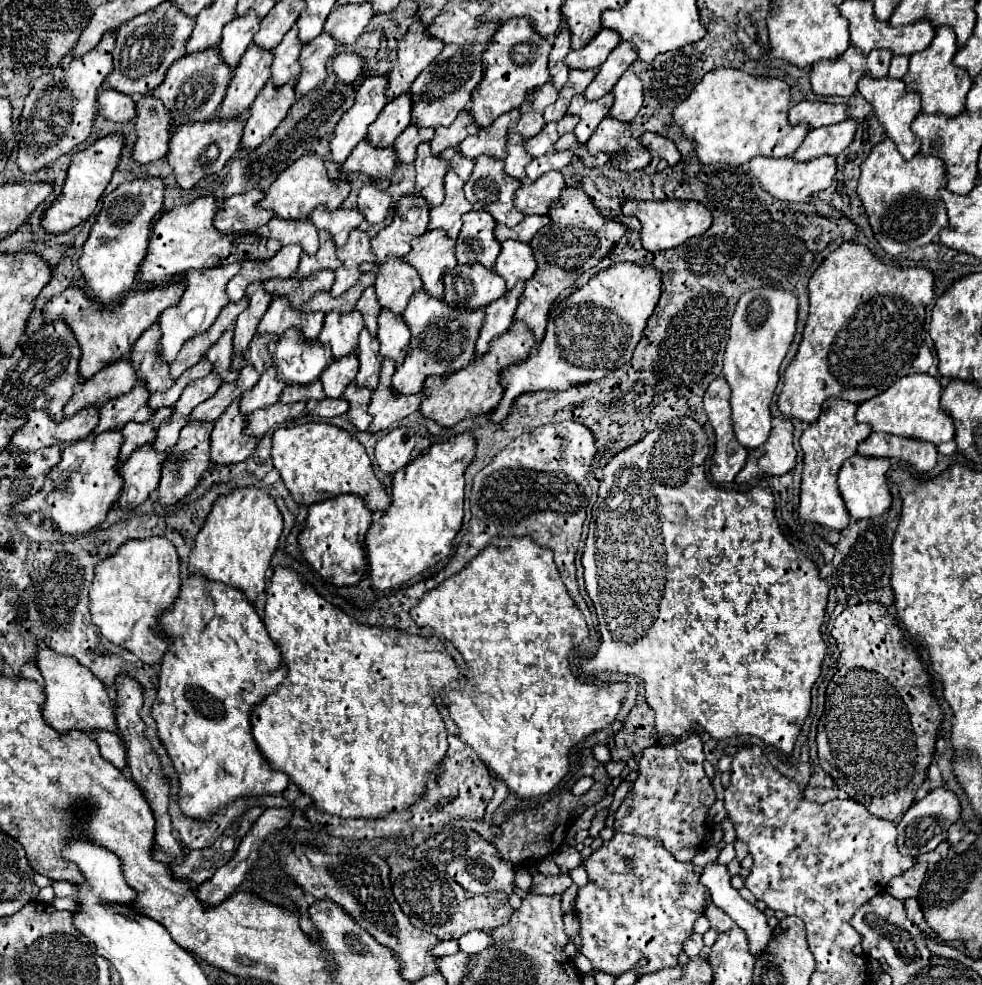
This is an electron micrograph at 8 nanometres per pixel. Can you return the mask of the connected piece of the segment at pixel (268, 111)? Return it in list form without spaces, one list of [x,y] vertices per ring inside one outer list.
[[[296,80],[288,82],[288,86],[282,86],[280,90],[276,90],[276,86],[266,84],[260,90],[242,130],[242,142],[240,142],[242,152],[248,154],[256,150],[272,136],[272,132],[276,130],[276,126],[282,122],[282,118],[288,114],[288,108],[296,100],[296,96],[292,94],[294,84]]]

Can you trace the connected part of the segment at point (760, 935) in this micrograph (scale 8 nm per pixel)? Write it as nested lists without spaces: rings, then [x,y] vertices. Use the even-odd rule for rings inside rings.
[[[716,862],[708,864],[700,876],[700,882],[710,890],[712,902],[748,934],[752,956],[764,950],[772,928],[768,926],[766,916],[756,906],[746,902],[738,890],[732,888],[726,866],[720,866]]]

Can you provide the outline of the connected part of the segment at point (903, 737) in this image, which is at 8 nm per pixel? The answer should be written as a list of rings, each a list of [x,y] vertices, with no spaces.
[[[866,602],[846,608],[834,620],[832,636],[840,648],[840,660],[836,674],[826,688],[826,706],[824,716],[818,722],[816,744],[820,766],[834,778],[840,790],[866,804],[878,818],[896,820],[896,816],[904,814],[912,806],[914,792],[926,778],[926,766],[934,756],[942,712],[932,696],[930,676],[918,654],[904,638],[904,632],[892,628],[886,618],[888,614],[882,604]]]

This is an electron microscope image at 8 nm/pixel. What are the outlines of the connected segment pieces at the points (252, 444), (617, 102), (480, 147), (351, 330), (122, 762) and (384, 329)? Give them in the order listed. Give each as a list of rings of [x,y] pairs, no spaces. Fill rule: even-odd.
[[[238,400],[216,420],[212,430],[212,462],[216,466],[228,466],[244,462],[256,448],[256,438],[244,436],[244,418],[240,418]]]
[[[626,70],[612,90],[614,104],[610,116],[620,122],[632,122],[642,108],[642,86],[632,70]]]
[[[512,110],[512,112],[496,118],[488,128],[480,128],[476,136],[460,142],[460,146],[458,146],[460,154],[470,160],[474,160],[478,156],[490,156],[490,158],[504,160],[506,136],[508,136],[510,126],[518,118],[520,118],[520,110]]]
[[[360,312],[348,314],[326,314],[322,332],[318,336],[320,344],[330,344],[334,358],[344,358],[356,352],[358,334],[364,328],[364,320]]]
[[[94,732],[94,740],[98,742],[100,746],[100,754],[112,762],[118,770],[122,770],[126,776],[130,776],[128,770],[128,762],[126,762],[126,748],[124,748],[124,742],[120,740],[118,734],[112,734],[112,732]]]
[[[382,310],[378,316],[378,340],[380,354],[400,366],[406,358],[410,342],[410,330],[404,320],[400,316],[394,316],[390,310]]]

